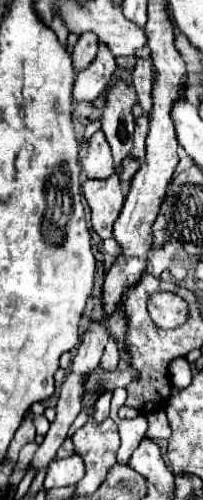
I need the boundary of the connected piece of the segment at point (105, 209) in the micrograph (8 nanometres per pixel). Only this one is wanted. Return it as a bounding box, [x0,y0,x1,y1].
[83,175,125,239]

